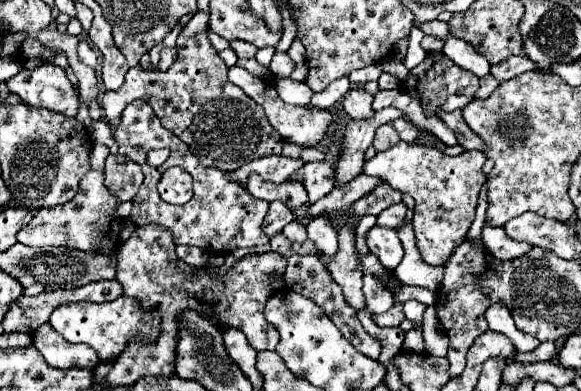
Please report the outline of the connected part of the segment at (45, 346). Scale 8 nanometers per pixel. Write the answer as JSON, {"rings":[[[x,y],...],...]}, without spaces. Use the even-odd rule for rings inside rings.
{"rings":[[[49,322],[35,332],[33,344],[55,368],[95,368],[99,364],[97,354],[91,352],[87,344],[71,344],[63,340],[63,336],[59,336],[59,332],[55,332]]]}

